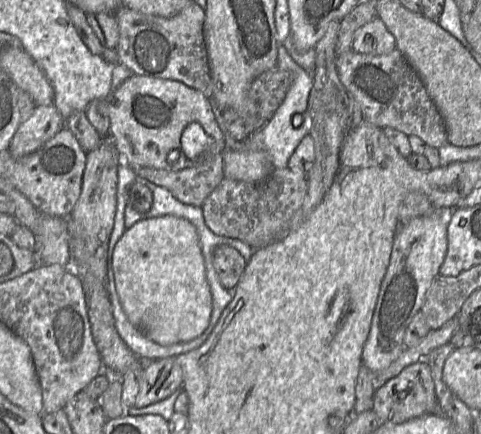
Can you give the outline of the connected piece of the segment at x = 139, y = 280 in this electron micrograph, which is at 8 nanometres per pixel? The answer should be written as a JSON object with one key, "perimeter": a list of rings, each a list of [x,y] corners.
{"perimeter":[[[164,215],[139,220],[115,244],[112,268],[122,310],[146,338],[171,346],[195,339],[208,327],[212,296],[199,236],[187,219]]]}

